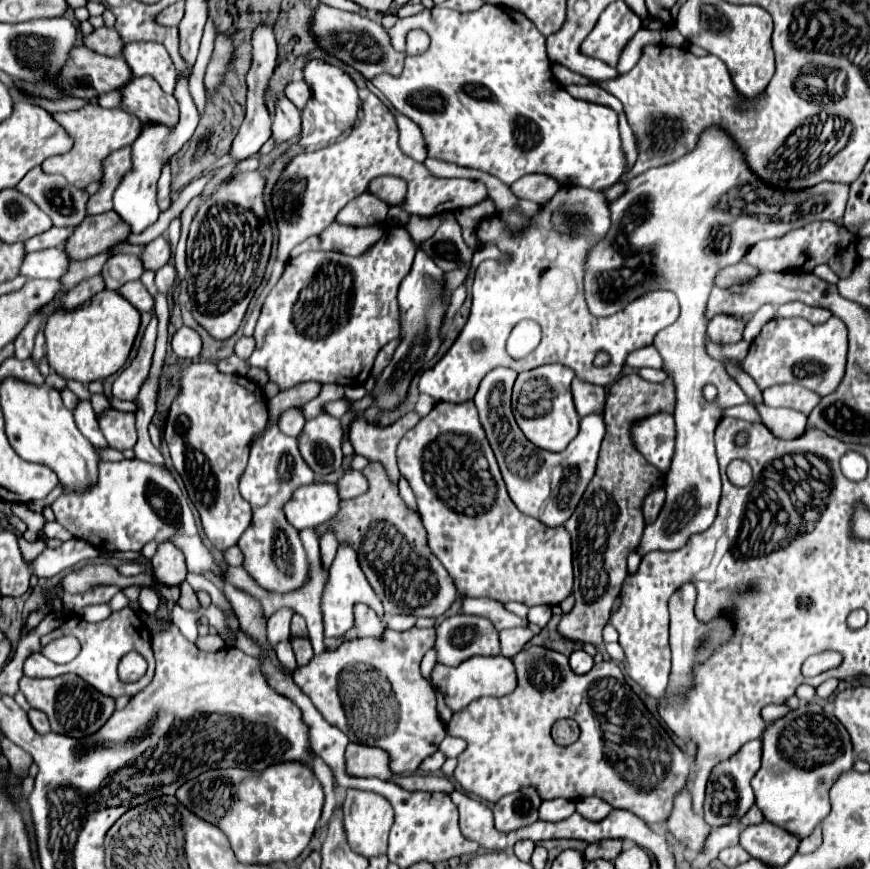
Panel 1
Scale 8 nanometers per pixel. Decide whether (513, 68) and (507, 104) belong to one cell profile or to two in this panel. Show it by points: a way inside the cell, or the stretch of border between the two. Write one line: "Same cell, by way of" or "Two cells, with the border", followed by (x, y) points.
Same cell, by way of (515, 86)

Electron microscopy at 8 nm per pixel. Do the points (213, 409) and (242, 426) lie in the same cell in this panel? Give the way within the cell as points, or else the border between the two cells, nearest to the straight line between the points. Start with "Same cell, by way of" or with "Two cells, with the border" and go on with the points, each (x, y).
Same cell, by way of (227, 422)

